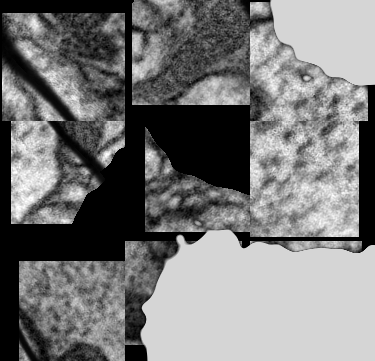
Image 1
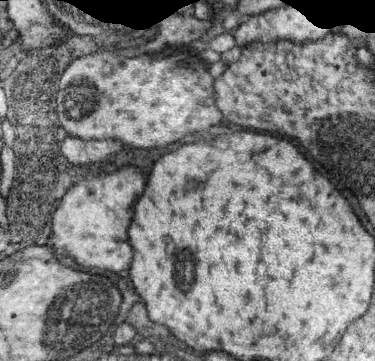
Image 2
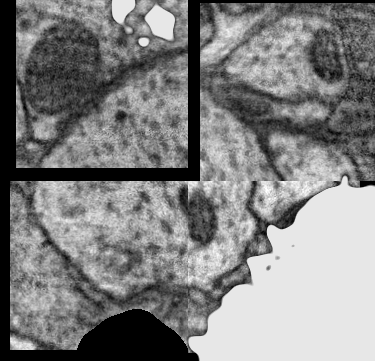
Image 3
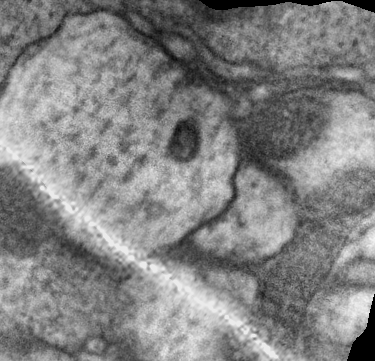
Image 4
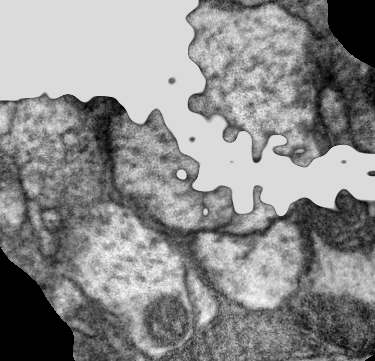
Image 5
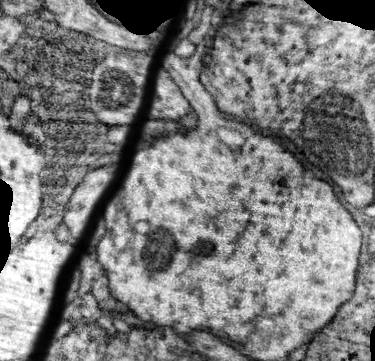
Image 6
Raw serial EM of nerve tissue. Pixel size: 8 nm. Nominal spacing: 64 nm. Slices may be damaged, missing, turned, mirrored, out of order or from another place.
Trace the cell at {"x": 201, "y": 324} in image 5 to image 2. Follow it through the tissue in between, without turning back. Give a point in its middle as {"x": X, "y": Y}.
{"x": 78, "y": 152}

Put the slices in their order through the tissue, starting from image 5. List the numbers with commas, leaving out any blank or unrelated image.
5, 4, 2, 1, 6, 3

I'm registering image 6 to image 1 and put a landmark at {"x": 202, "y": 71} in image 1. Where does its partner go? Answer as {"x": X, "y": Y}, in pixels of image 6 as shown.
{"x": 73, "y": 179}

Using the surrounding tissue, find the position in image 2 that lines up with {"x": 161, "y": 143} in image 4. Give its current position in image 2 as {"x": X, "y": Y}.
{"x": 204, "y": 254}

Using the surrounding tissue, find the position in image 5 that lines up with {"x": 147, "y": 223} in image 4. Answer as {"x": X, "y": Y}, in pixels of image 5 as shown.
{"x": 180, "y": 198}

